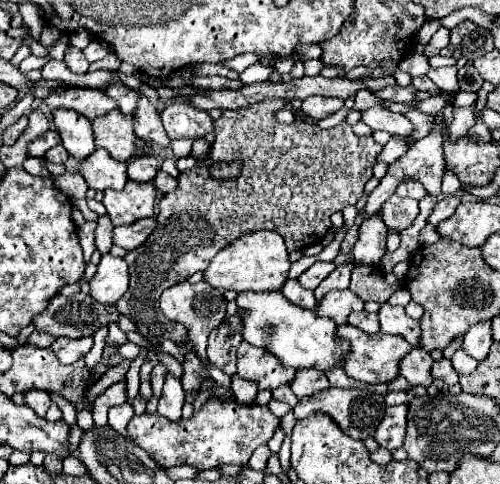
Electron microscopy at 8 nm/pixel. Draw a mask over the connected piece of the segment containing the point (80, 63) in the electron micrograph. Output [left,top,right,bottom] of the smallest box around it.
[65,46,89,74]

